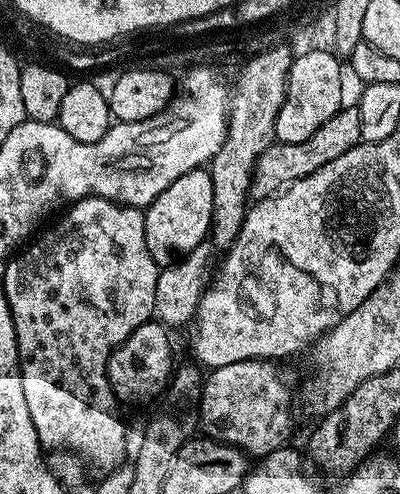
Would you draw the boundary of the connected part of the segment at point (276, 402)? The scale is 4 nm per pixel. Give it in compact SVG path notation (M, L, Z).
M243 360L213 368L203 381L198 403L209 437L232 444L252 458L285 447L292 436L292 388L271 360Z

